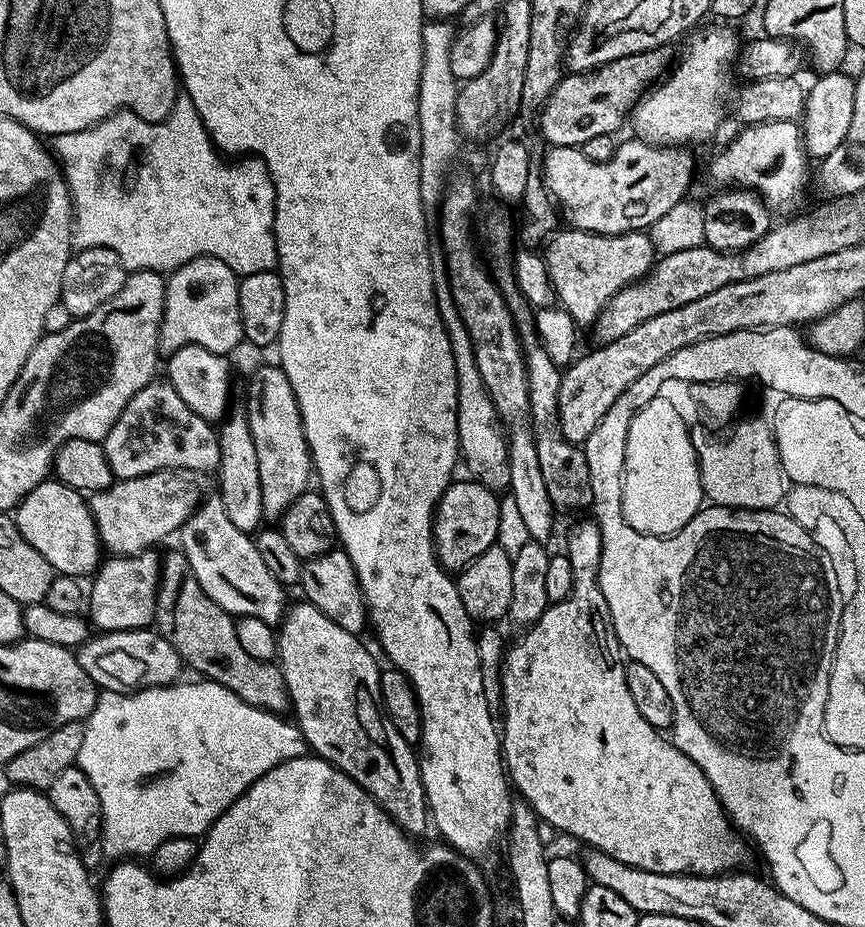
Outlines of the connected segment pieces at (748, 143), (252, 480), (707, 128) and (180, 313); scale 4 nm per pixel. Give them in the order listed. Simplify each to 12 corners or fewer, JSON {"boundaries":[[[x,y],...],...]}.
{"boundaries":[[[790,120],[750,124],[712,156],[716,186],[792,214],[810,157]],[[248,417],[218,428],[226,518],[255,533],[264,520]],[[735,27],[697,31],[630,113],[639,139],[710,139],[734,92]],[[213,256],[166,280],[160,351],[244,340],[240,280]]]}

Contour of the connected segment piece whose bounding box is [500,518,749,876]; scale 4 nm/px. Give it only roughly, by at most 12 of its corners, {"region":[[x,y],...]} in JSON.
{"region":[[600,589],[507,649],[504,766],[537,817],[635,868],[748,856],[700,767],[650,726]]}

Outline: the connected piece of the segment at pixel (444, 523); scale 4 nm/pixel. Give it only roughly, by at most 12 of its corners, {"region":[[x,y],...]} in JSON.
{"region":[[448,485],[432,517],[436,558],[452,574],[497,543],[497,493]]}

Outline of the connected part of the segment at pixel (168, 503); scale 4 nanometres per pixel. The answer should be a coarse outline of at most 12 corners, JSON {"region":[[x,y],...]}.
{"region":[[179,470],[91,493],[101,545],[155,549],[201,503]]}

